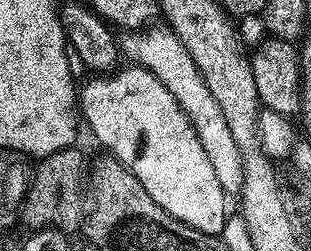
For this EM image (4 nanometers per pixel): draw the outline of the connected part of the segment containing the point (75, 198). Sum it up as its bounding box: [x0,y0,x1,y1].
[21,148,85,232]

